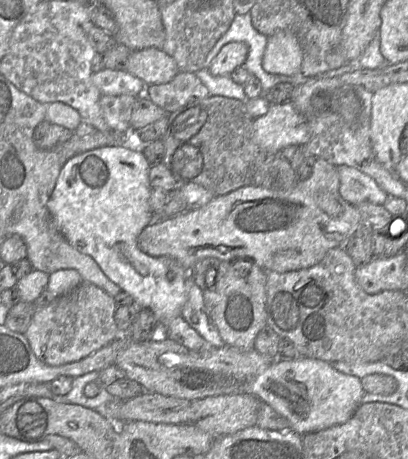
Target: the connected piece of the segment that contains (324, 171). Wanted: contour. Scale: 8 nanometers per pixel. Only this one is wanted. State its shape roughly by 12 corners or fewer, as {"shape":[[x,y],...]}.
{"shape":[[317,158],[289,189],[253,185],[151,222],[145,254],[252,259],[286,273],[363,224]]}

